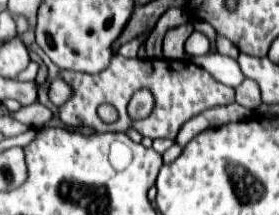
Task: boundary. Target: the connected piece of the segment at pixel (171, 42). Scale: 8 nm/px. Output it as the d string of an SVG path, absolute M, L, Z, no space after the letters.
M184 24L180 28L172 28L166 32L166 38L164 38L164 56L166 58L176 58L176 60L184 60L186 56L186 50L184 50L184 42L186 38L194 32L192 24Z

